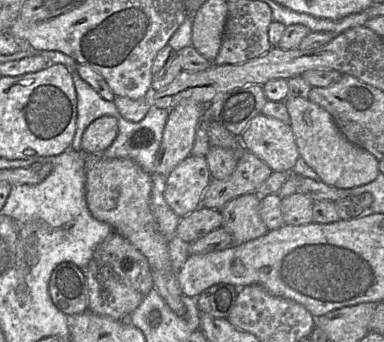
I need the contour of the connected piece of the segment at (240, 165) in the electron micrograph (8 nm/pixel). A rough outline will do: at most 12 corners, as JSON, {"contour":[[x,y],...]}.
{"contour":[[244,150],[230,177],[210,181],[201,206],[221,210],[272,173]]}

